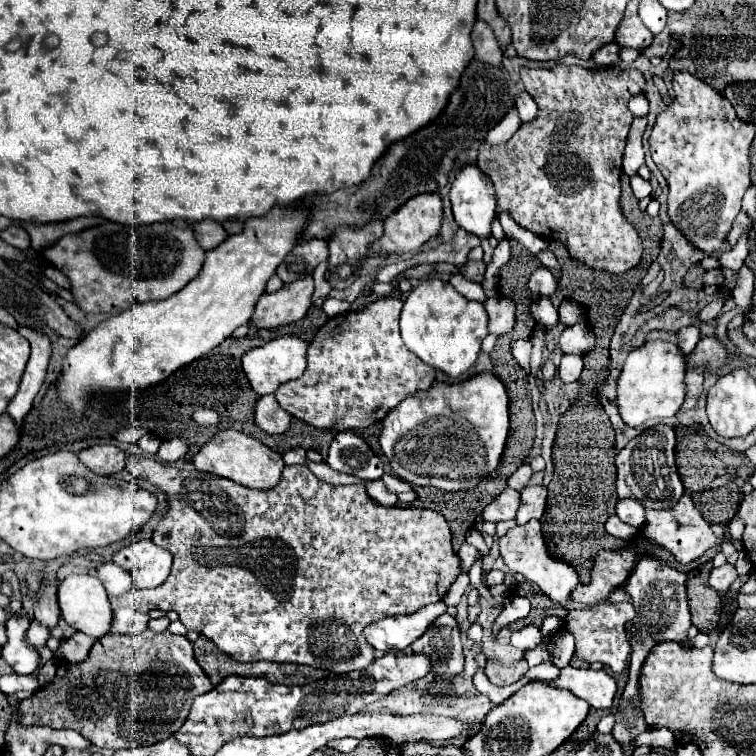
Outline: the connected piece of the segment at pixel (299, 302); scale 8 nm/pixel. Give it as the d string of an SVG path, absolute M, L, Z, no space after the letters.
M312 276L286 284L282 290L274 294L264 294L258 300L258 306L250 324L258 328L274 328L274 326L296 322L304 318L308 308L312 306L312 294L314 294Z

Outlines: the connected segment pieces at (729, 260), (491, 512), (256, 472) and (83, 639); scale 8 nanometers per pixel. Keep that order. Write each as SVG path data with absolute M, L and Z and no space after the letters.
M746 232L746 234L742 234L742 236L738 238L738 244L736 244L732 250L728 250L728 252L722 252L722 254L720 254L720 264L722 264L722 268L734 270L734 272L738 272L738 270L742 268L744 258L746 258L746 256L748 256L748 252L750 252L748 238L750 238L750 234L748 234L748 232Z
M506 488L498 498L494 498L484 508L484 520L488 522L500 522L500 520L512 520L520 506L520 492L514 488Z
M222 430L194 456L194 466L202 472L212 472L254 490L270 490L280 482L284 460L282 454L274 452L260 440L254 440L236 430Z
M76 632L72 638L62 640L62 644L60 644L58 652L56 652L56 658L62 658L62 660L72 662L72 664L82 662L82 660L88 656L92 644L94 644L92 638L88 638L88 636L82 634L82 632Z

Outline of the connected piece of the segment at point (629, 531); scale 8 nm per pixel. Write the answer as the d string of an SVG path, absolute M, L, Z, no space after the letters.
M612 516L606 520L606 532L610 532L614 538L620 538L620 540L634 540L634 536L638 534L638 528L626 526L618 516Z

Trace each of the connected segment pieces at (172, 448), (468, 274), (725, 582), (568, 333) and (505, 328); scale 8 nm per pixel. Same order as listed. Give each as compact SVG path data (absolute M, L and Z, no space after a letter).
M172 438L166 440L166 442L162 442L162 446L160 446L160 450L158 450L158 456L160 456L160 460L164 460L164 462L176 462L176 460L180 460L184 454L186 454L186 442L182 442L182 440L178 440L178 438Z
M466 260L464 266L460 266L460 274L464 278L474 280L474 282L482 282L484 270L486 270L486 264L484 262L474 262L474 260Z
M722 564L718 568L712 568L710 572L710 586L716 590L716 592L726 592L730 588L730 584L736 580L736 568L734 564Z
M584 322L574 324L562 332L558 346L564 354L586 354L594 348L594 334Z
M492 296L484 302L488 312L488 332L502 336L506 332L514 330L516 324L516 304L508 296Z

